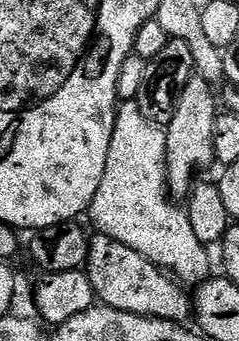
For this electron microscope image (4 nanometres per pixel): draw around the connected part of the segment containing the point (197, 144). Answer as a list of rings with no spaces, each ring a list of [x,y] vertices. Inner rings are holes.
[[[194,75],[188,86],[184,86],[184,94],[180,94],[180,102],[176,106],[176,114],[172,114],[172,122],[165,125],[166,186],[170,189],[171,197],[189,197],[190,189],[196,183],[194,175],[201,168],[215,163],[212,134],[216,134],[216,118],[220,114],[220,104],[214,91],[204,77]]]

